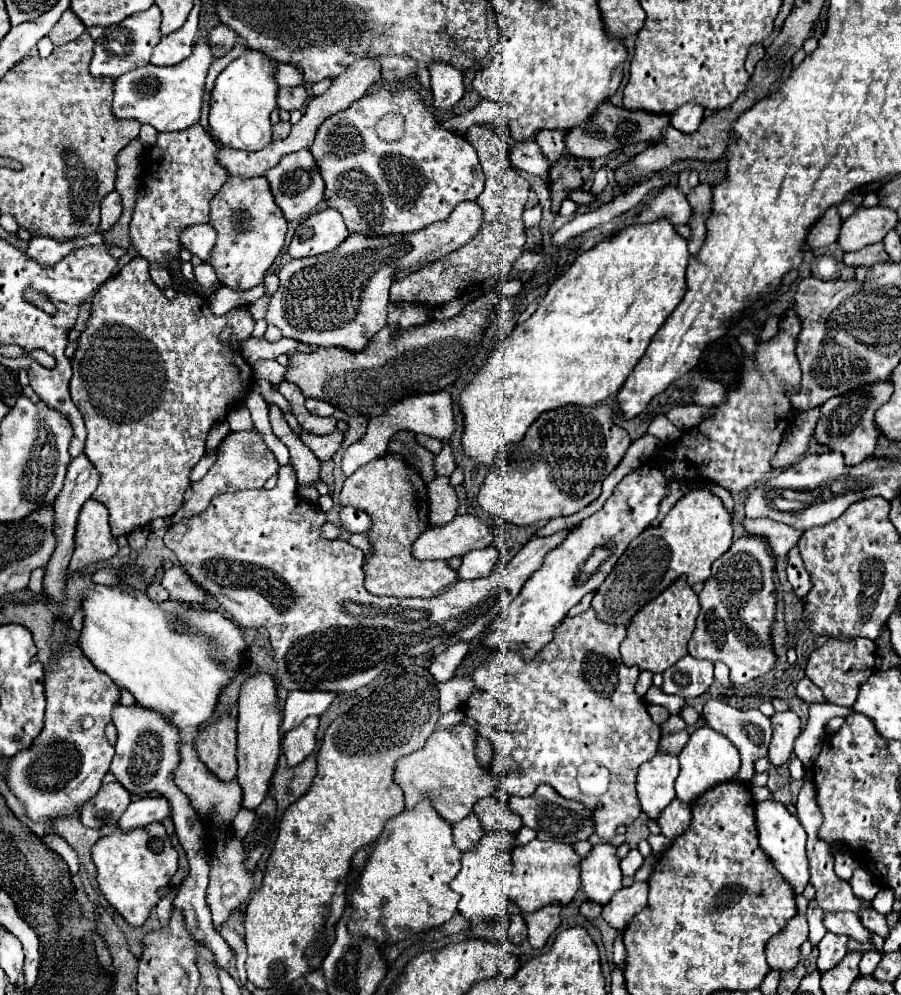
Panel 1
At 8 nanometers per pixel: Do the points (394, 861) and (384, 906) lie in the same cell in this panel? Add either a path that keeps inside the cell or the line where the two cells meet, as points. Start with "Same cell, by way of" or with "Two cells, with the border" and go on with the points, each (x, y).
Same cell, by way of (401, 865), (401, 902)

